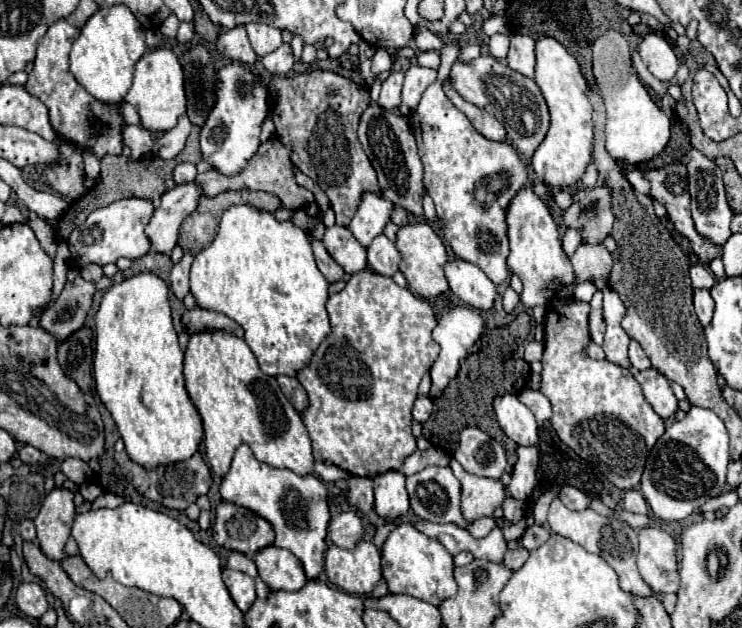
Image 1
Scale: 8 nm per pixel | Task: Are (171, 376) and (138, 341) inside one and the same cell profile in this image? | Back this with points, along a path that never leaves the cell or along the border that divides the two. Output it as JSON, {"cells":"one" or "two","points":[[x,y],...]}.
{"cells":"one","points":[[168,378],[163,366]]}

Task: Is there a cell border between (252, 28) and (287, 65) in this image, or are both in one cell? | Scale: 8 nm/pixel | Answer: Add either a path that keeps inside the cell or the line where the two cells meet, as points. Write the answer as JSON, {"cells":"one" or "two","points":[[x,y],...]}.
{"cells":"two","points":[[259,59],[263,58],[265,55],[267,55],[267,53],[272,53],[273,51],[275,51],[275,49],[278,49],[284,43]]}

